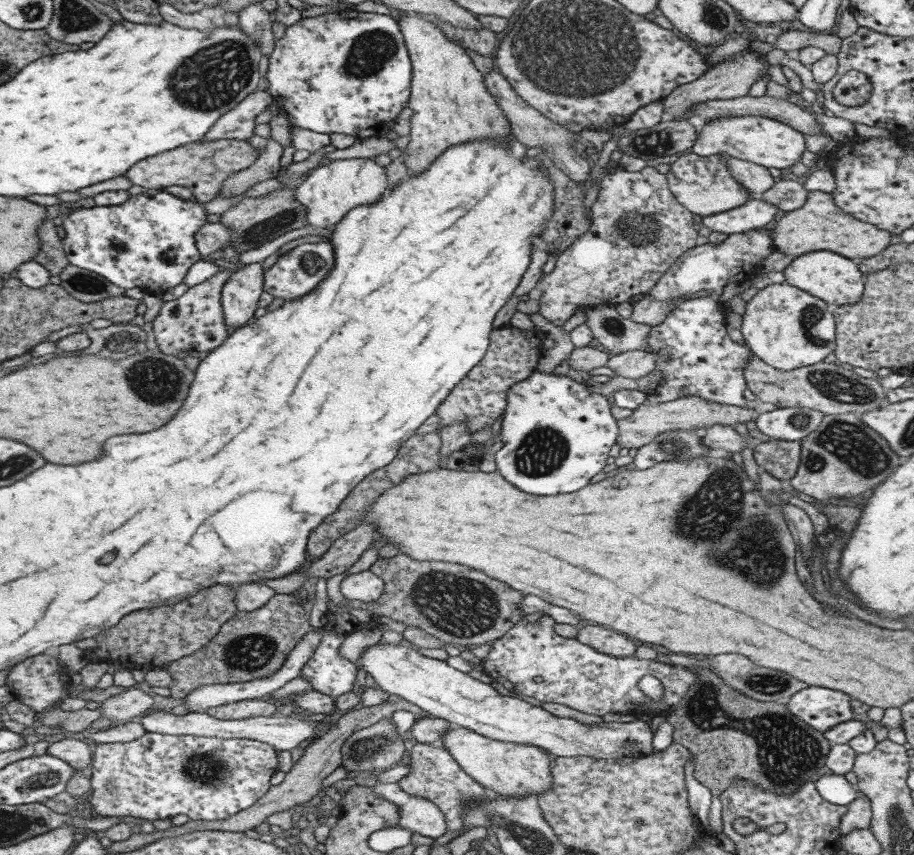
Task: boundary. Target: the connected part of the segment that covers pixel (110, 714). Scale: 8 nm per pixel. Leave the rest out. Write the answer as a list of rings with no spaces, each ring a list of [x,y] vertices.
[[[140,685],[123,691],[100,705],[102,716],[113,722],[113,725],[127,723],[144,716],[155,704],[155,696]]]

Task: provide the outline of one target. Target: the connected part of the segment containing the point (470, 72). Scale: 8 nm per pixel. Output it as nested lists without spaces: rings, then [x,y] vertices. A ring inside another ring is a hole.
[[[418,13],[415,16],[401,15],[398,27],[410,60],[410,93],[407,108],[412,110],[409,118],[409,142],[401,150],[400,159],[405,165],[408,177],[423,172],[439,155],[450,146],[490,138],[490,140],[506,140],[510,134],[508,120],[496,105],[490,92],[486,91],[483,77],[464,51],[462,41],[449,40],[436,24]]]

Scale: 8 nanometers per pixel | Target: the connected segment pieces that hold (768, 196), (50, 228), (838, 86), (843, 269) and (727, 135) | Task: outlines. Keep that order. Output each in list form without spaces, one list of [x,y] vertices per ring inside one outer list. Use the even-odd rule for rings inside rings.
[[[793,177],[777,179],[767,192],[759,194],[759,198],[777,207],[780,211],[789,212],[797,210],[805,204],[807,191],[803,189],[801,182]]]
[[[49,218],[45,222],[45,228],[41,228],[41,242],[43,242],[41,254],[37,254],[35,260],[45,266],[53,276],[61,276],[71,263],[69,263],[69,258],[65,253],[62,238],[53,224],[53,218]]]
[[[849,70],[839,77],[832,88],[832,97],[835,102],[845,106],[859,106],[869,96],[871,83],[859,70]]]
[[[824,249],[803,253],[793,258],[792,262],[782,270],[782,275],[789,286],[800,288],[811,296],[825,301],[831,307],[855,304],[862,297],[865,283],[862,272],[851,259]]]
[[[764,116],[719,117],[705,122],[703,129],[696,132],[695,142],[689,149],[697,156],[727,154],[731,158],[747,160],[765,168],[789,168],[799,161],[805,150],[804,135],[781,121]]]

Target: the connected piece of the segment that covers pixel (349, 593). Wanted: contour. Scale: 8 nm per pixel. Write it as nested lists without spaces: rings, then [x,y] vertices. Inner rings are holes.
[[[369,569],[343,577],[339,584],[341,596],[347,600],[373,602],[382,595],[383,581]]]

